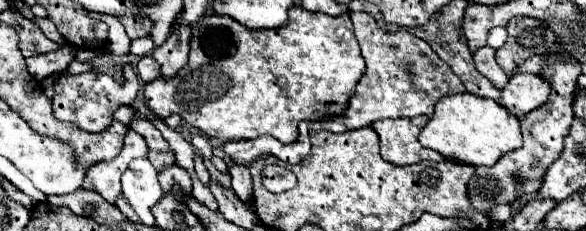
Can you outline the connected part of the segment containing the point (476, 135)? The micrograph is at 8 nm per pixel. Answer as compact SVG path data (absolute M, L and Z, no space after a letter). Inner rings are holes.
M470 92L450 94L436 104L436 110L430 116L428 124L422 128L418 142L426 148L440 152L448 160L464 162L470 166L478 164L492 166L506 152L522 146L520 120L508 116L506 108L502 108L498 102L490 98L478 98Z

